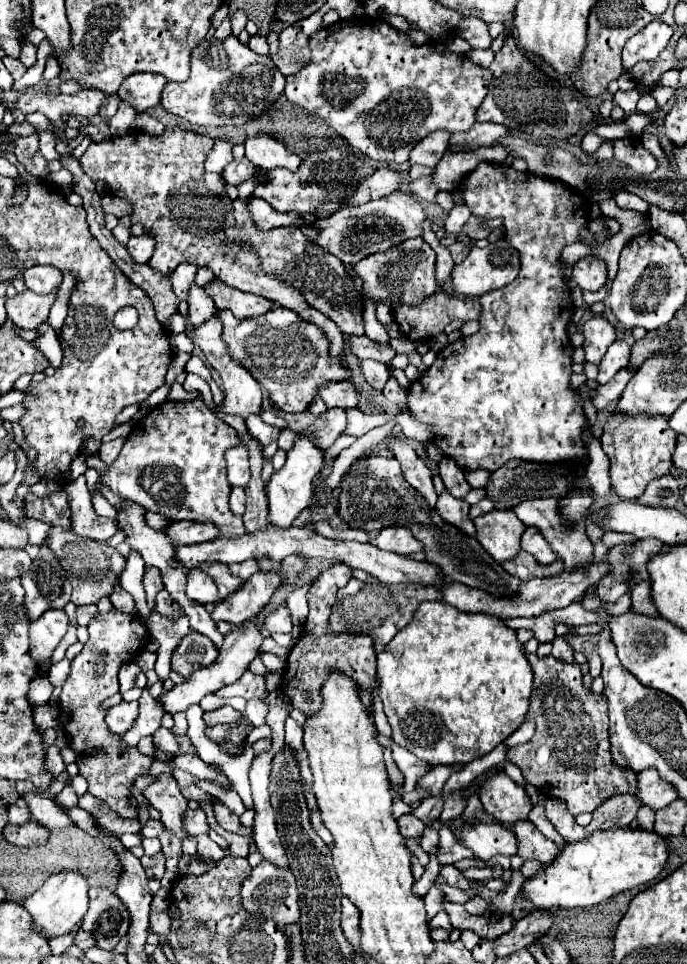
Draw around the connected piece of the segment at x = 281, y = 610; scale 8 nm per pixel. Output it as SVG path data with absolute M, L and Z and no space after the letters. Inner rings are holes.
M278 605L264 621L264 629L270 633L290 633L292 623L290 623L290 611L286 605Z

